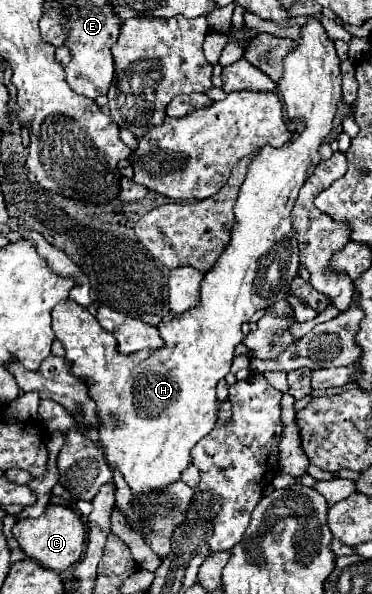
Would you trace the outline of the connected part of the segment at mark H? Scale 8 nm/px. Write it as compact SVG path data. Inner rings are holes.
M314 16L300 28L300 38L294 40L296 46L284 56L284 74L276 82L276 92L286 104L290 118L302 118L304 130L298 138L286 142L280 148L264 146L256 160L248 166L248 176L240 188L238 202L234 206L236 224L232 228L232 240L216 264L206 272L200 286L200 302L192 310L184 312L180 318L172 318L166 324L158 324L160 336L166 346L154 352L138 352L122 356L116 348L116 338L104 330L98 320L80 304L64 300L52 310L52 330L56 338L66 348L66 360L72 362L72 372L88 382L90 396L98 404L100 416L100 440L106 450L106 458L114 464L124 480L136 494L160 490L176 480L180 472L190 466L190 450L194 444L204 438L216 424L216 384L222 380L232 366L234 346L244 340L240 330L242 322L248 322L252 314L260 308L268 308L274 302L286 298L292 278L298 274L298 246L296 236L290 224L290 210L298 196L304 180L314 172L320 162L318 146L324 142L324 136L332 130L332 118L336 114L336 102L342 96L340 90L340 58L336 56L334 42L328 38L322 22Z

